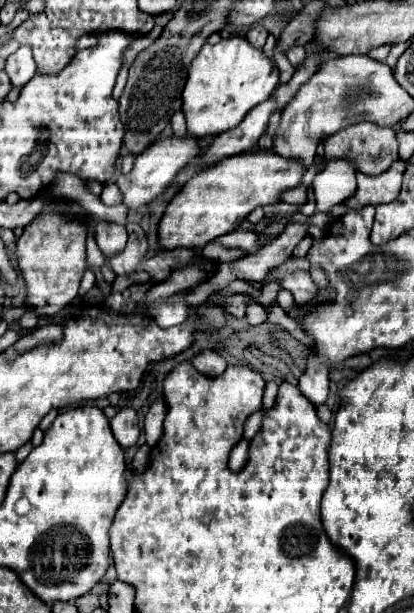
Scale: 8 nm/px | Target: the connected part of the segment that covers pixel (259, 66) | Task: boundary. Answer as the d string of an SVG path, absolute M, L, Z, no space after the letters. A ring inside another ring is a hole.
M242 37L222 39L218 45L206 43L190 63L188 81L182 91L182 113L186 117L186 133L204 139L208 135L220 135L226 129L232 129L234 125L238 125L238 121L242 121L242 117L246 117L246 113L252 107L266 101L276 85L278 85L278 71L272 67L272 63L264 57L260 49L254 49Z

